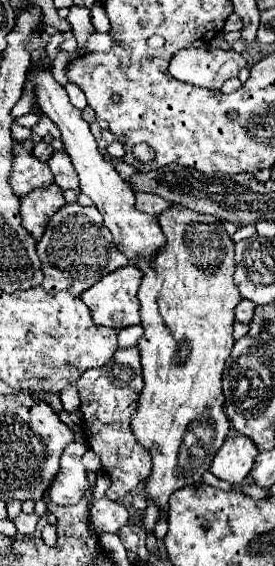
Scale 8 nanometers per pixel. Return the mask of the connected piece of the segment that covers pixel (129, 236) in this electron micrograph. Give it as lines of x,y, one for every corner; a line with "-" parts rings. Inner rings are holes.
43,28
33,34
31,44
29,44
31,58
33,58
33,64
29,68
29,76
35,82
37,106
41,108
43,114
47,114
59,126
61,140
65,144
65,152
71,156
75,172
79,176
79,188
81,188
83,194
87,194
95,202
97,210
101,212
101,216
105,220
105,226
113,234
115,246
127,256
129,264
135,264
137,258
153,260
153,256
165,246
165,236
161,232
157,216
149,216
149,214
135,208
135,192
131,190
129,182
121,180
117,170
109,162
105,162
103,156
99,154
97,142
95,142
95,138
89,130
89,124
81,118
81,110
71,106
65,88
55,82
55,78
51,76
51,70
39,66
41,60
45,58
45,42
41,40
41,32
43,32
-
35,50
43,50
43,54
39,54
39,58
35,58

